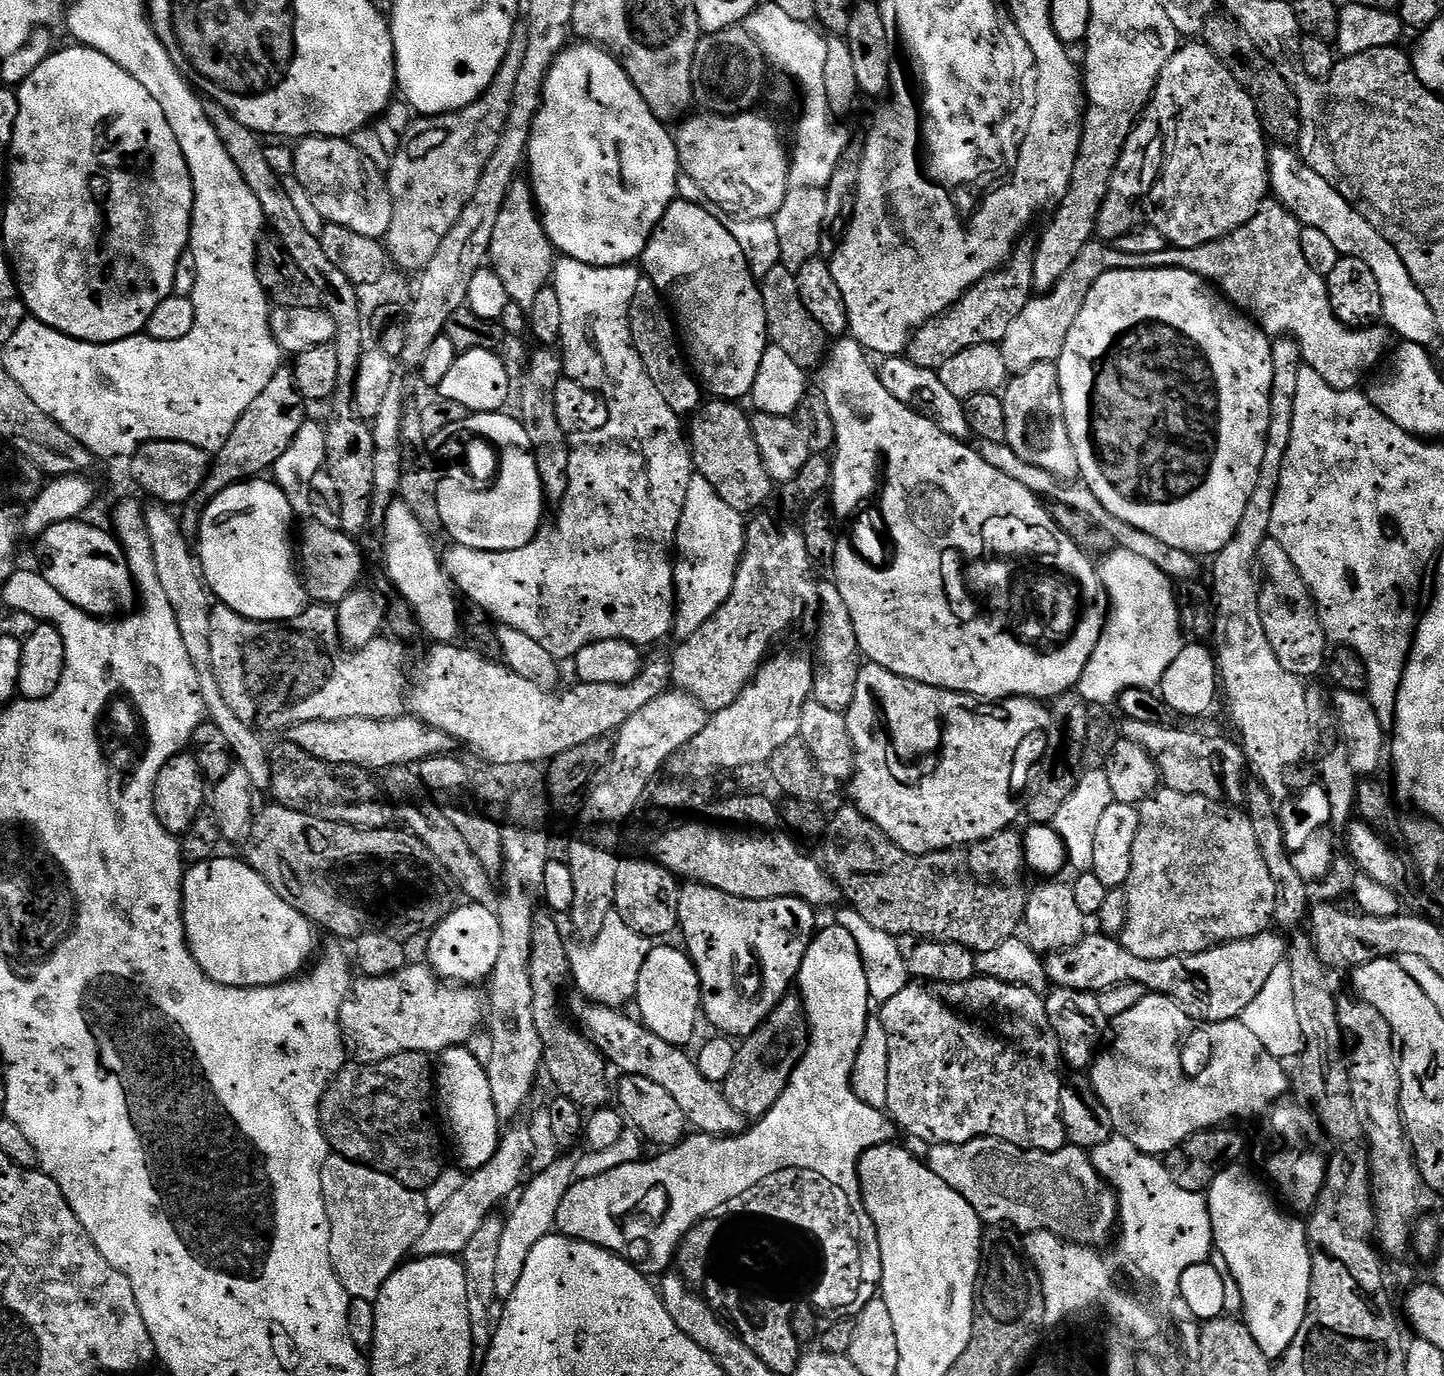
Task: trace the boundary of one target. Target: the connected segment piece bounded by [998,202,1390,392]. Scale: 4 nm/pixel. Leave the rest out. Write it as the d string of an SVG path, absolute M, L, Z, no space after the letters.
M1268 202L1256 213L1253 220L1243 224L1241 228L1234 229L1230 235L1211 240L1202 246L1193 248L1164 246L1161 252L1148 252L1145 256L1135 256L1132 252L1119 252L1116 246L1108 242L1090 243L1082 250L1082 254L1078 254L1078 258L1074 258L1074 266L1066 270L1066 274L1049 292L1033 295L1026 310L1022 310L1022 314L1014 318L1010 330L1006 330L1006 338L998 346L1002 358L1006 358L1006 370L1009 374L1015 374L1030 370L1030 366L1051 364L1059 360L1062 346L1066 346L1066 334L1070 334L1070 326L1074 326L1074 318L1078 318L1082 302L1086 302L1086 294L1090 294L1094 282L1098 282L1102 274L1115 268L1177 268L1190 270L1190 274L1198 274L1203 280L1215 286L1235 307L1255 320L1269 337L1288 337L1295 340L1300 345L1305 365L1316 371L1330 387L1340 392L1359 389L1365 377L1385 359L1384 351L1388 348L1389 329L1384 326L1369 326L1359 330L1347 328L1337 318L1330 306L1327 279L1319 276L1310 266L1310 262L1306 262L1306 254L1302 254L1301 227L1300 221L1283 204Z

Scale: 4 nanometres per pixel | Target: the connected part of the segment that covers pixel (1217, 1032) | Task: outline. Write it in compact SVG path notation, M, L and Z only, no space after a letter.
M1146 994L1142 998L1142 1002L1138 1002L1138 1006L1130 1006L1130 1010L1126 1010L1126 1014L1115 1017L1114 1032L1115 1028L1116 1037L1112 1040L1112 1049L1109 1052L1101 1051L1097 1055L1090 1069L1090 1075L1092 1075L1090 1083L1092 1089L1098 1094L1098 1098L1102 1098L1102 1106L1106 1106L1106 1110L1110 1110L1113 1129L1119 1135L1130 1138L1130 1142L1134 1142L1134 1146L1138 1146L1138 1150L1142 1150L1148 1156L1163 1157L1170 1150L1174 1150L1174 1146L1181 1144L1185 1138L1193 1136L1195 1132L1203 1132L1205 1128L1219 1128L1229 1122L1236 1122L1232 1120L1248 1120L1251 1116L1262 1115L1264 1111L1265 1115L1273 1105L1287 1097L1284 1096L1288 1092L1288 1072L1284 1069L1287 1067L1268 1053L1266 1046L1262 1046L1262 1042L1258 1042L1257 1036L1251 1030L1246 1030L1243 1019L1227 1020L1217 1024L1201 1023L1197 1026L1190 1019L1188 1011L1178 1002L1174 1002L1168 996Z

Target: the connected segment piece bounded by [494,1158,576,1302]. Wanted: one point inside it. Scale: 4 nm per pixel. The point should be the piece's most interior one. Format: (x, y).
(534, 1217)

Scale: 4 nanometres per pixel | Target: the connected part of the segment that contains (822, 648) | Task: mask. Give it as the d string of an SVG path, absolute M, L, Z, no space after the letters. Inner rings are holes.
M831 579L820 580L816 586L815 599L820 600L820 633L816 636L816 656L818 663L812 674L812 694L814 699L822 702L826 710L847 713L854 702L854 689L858 687L858 674L862 667L862 653L846 598ZM820 659L820 664L819 660Z

